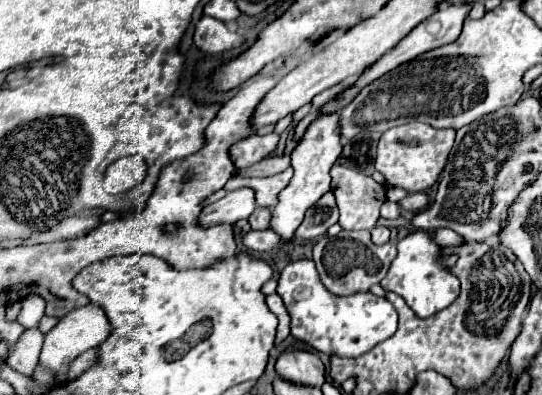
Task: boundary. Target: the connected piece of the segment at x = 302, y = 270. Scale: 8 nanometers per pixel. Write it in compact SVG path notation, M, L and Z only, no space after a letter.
M309 259L293 261L281 271L277 293L291 317L291 337L329 357L359 357L371 351L377 343L393 337L393 333L397 331L397 311L387 299L373 293L349 297L331 295L329 291L325 291L325 287L321 287L315 263Z

